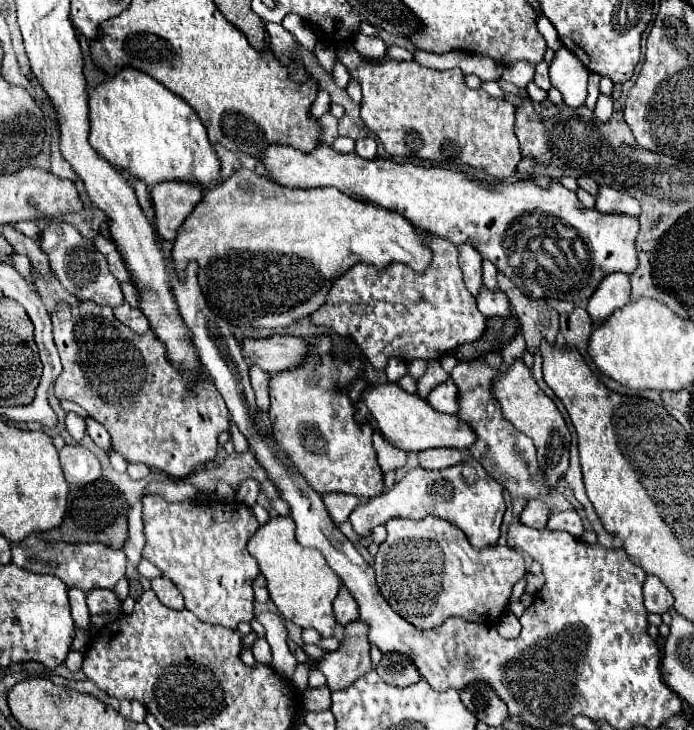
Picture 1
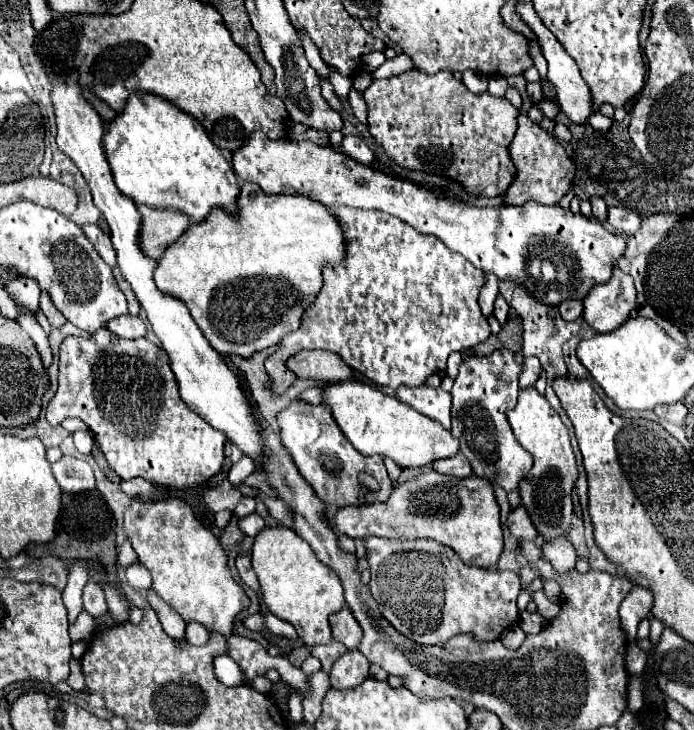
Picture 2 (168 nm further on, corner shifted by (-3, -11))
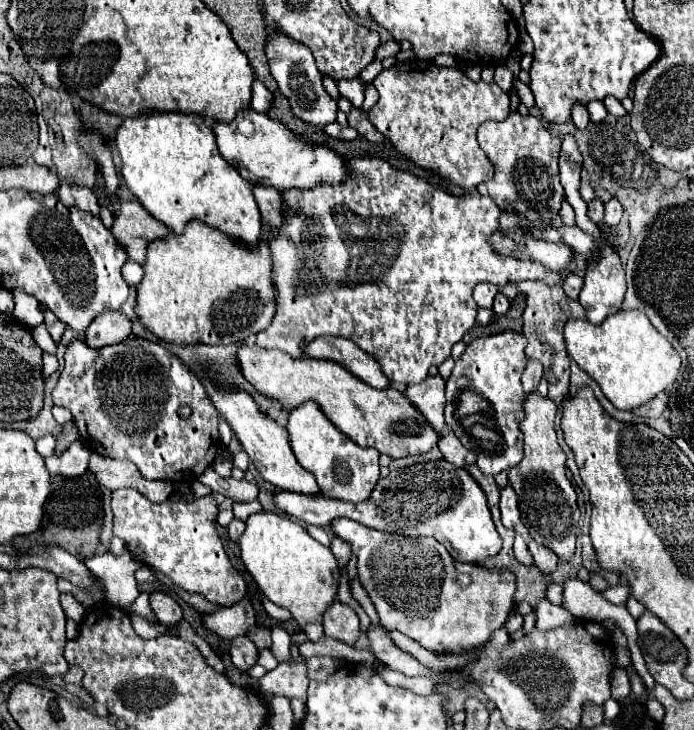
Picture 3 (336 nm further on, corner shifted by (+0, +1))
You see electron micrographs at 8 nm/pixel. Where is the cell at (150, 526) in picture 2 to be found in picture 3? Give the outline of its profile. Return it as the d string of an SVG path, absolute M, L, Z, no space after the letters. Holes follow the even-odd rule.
M120 488L112 492L112 512L114 536L122 538L140 562L162 572L176 586L186 592L198 592L208 602L220 606L232 606L246 596L246 582L230 564L214 528L218 506L213 497L204 496L192 502L166 500L154 504L134 488Z

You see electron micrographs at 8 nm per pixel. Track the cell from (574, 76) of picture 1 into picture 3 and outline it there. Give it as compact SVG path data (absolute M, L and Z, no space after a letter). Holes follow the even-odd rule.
M574 104L572 106L572 120L574 120L574 124L576 124L576 128L586 128L586 124L590 122L590 118L588 118L588 110L586 110L586 106L584 104Z

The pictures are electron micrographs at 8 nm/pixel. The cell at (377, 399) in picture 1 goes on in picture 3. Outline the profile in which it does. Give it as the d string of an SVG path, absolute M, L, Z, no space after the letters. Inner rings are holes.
M256 344L242 346L236 356L238 356L238 362L242 366L246 380L258 392L278 400L286 410L292 410L306 400L318 402L322 412L328 416L328 420L340 432L344 432L350 440L354 440L358 446L372 446L378 452L388 454L390 458L404 458L404 456L410 456L410 454L424 454L434 444L438 444L438 440L440 440L440 434L424 420L422 412L402 392L398 392L394 386L388 386L388 388L382 388L382 390L372 388L372 386L364 384L362 380L358 380L356 376L352 376L352 372L348 372L342 364L336 364L332 360L316 360L316 358L308 358L308 356L290 358L286 352L264 350L264 348L258 348Z

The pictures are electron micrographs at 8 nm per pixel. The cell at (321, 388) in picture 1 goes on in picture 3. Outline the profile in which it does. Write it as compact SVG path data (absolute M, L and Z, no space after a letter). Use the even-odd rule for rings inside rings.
M304 402L294 408L290 412L286 428L296 460L302 468L314 474L324 496L348 502L364 502L372 494L376 480L380 480L376 448L362 448L348 436L344 436L330 420L326 420L324 412L316 402Z

